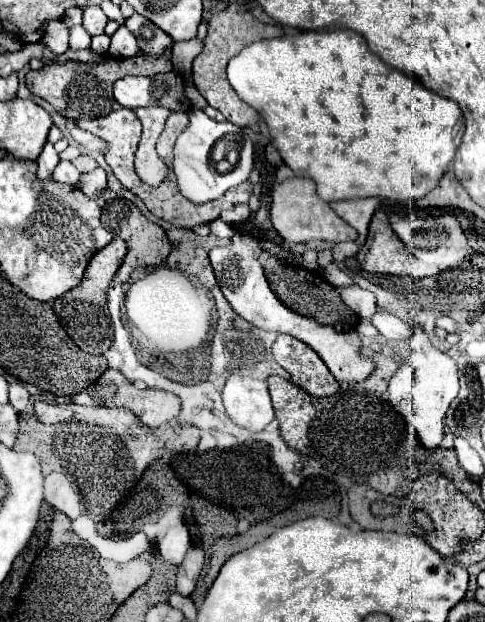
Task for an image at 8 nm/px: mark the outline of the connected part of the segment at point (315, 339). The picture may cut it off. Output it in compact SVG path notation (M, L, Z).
M235 231L228 246L216 246L210 250L210 262L214 268L214 276L218 280L218 286L224 294L224 298L230 302L232 310L262 330L274 330L278 334L288 334L288 336L300 338L302 342L312 346L340 384L348 386L348 384L366 380L374 372L376 364L370 356L362 354L362 340L360 340L358 332L342 334L342 332L336 332L332 326L318 324L316 320L300 316L294 310L286 308L270 290L270 286L264 278L262 266L256 260L258 244L259 241L256 238Z

